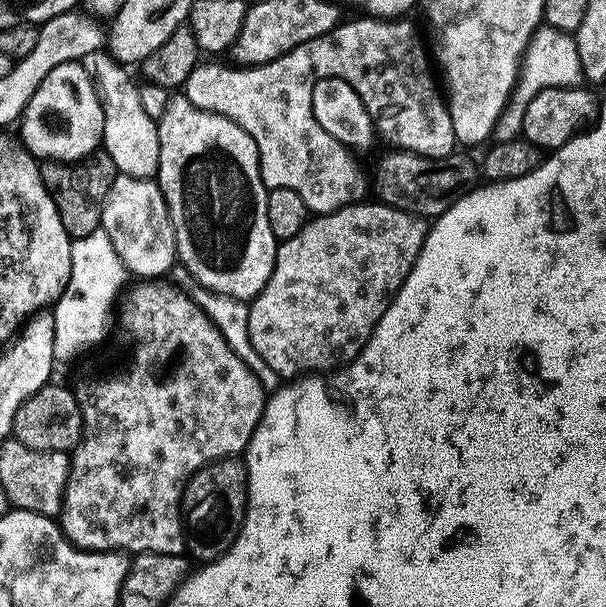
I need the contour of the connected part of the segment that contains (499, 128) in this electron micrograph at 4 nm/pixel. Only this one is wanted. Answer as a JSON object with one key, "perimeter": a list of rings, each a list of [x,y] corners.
{"perimeter":[[[540,26],[531,36],[527,53],[523,55],[523,63],[519,70],[519,78],[515,81],[515,88],[511,91],[505,110],[499,115],[493,133],[496,141],[513,140],[522,133],[523,118],[529,102],[541,94],[546,88],[578,88],[584,83],[581,70],[581,58],[577,54],[575,37],[571,34],[558,32],[555,28]]]}

